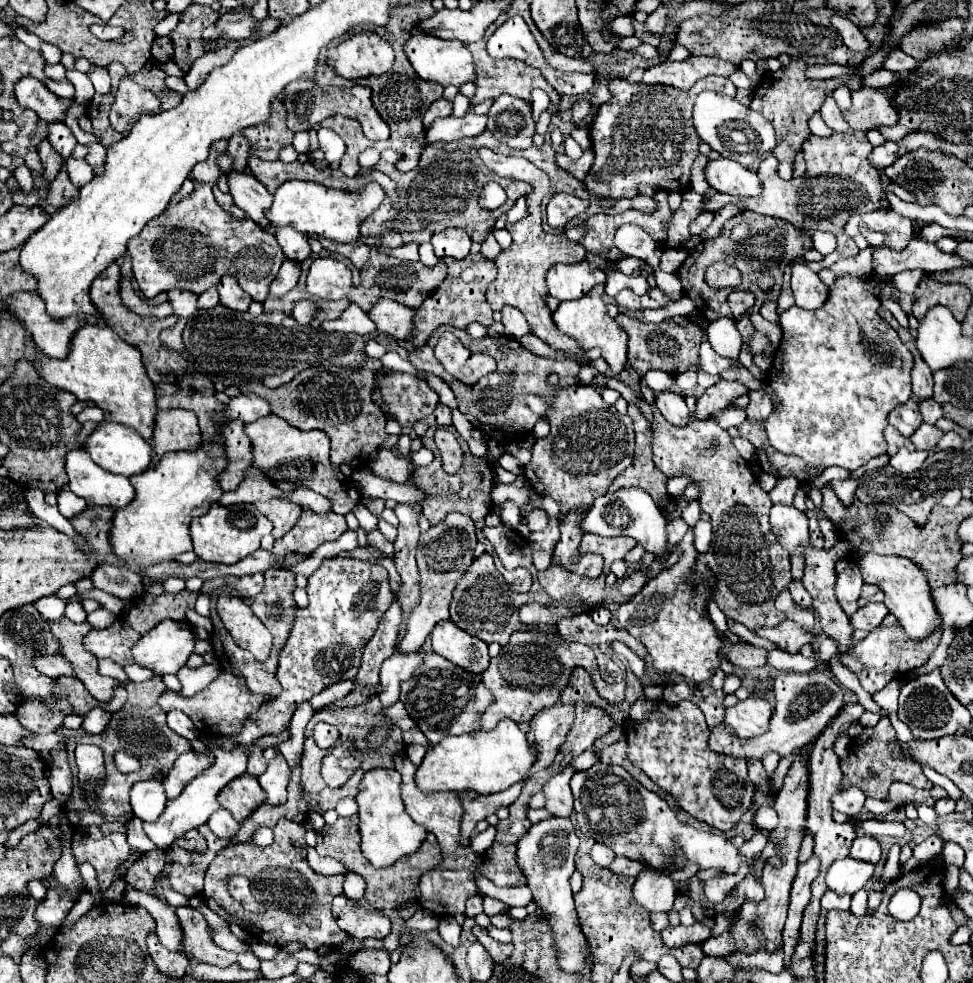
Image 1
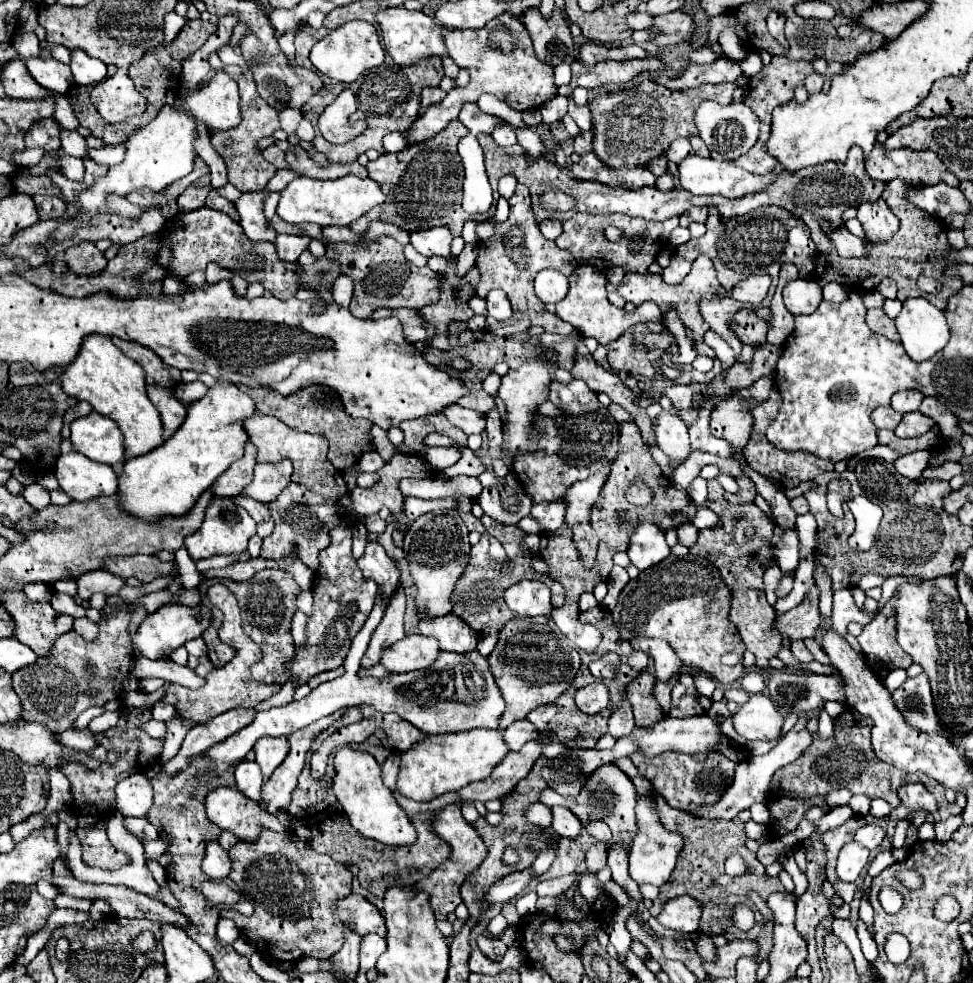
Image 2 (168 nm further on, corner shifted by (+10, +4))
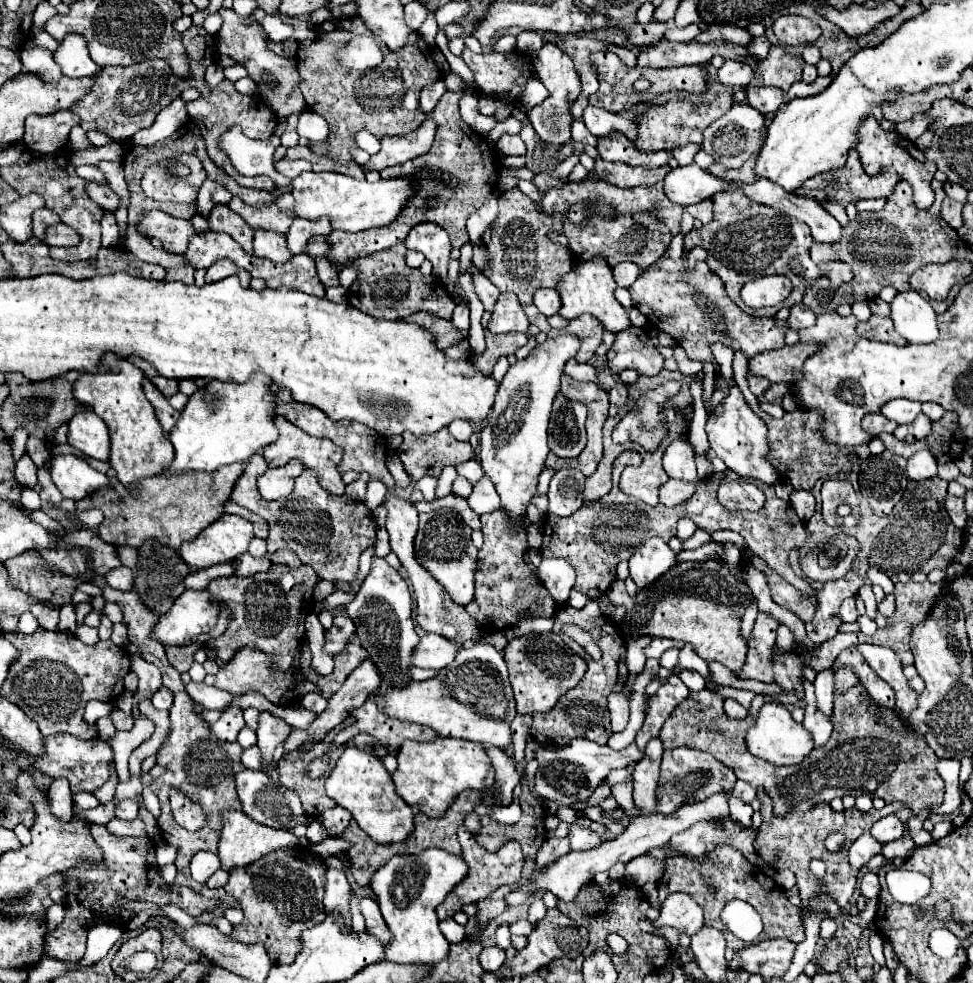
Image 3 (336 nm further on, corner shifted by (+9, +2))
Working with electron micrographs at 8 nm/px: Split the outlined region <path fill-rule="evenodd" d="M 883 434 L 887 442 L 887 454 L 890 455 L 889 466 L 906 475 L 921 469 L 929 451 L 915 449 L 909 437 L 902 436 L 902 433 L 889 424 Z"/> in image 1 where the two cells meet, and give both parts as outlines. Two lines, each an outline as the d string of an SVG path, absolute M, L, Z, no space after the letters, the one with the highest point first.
M888 424L883 434L887 442L887 454L890 457L897 454L900 448L906 448L910 452L914 451L914 444L910 442L909 437L902 436L902 433L898 432L894 426Z
M900 448L897 454L890 457L889 466L892 466L897 472L907 475L919 471L921 466L924 465L929 453L929 451L920 451L917 449L910 452L906 448Z

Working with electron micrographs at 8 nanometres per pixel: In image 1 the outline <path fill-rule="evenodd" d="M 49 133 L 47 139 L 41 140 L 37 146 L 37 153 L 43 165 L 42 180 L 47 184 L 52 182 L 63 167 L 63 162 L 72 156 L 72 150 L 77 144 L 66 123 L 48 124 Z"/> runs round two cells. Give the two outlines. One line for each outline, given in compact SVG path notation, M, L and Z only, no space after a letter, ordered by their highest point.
M52 123L48 124L48 127L47 140L62 158L68 159L77 144L74 134L69 127L66 127L66 123Z
M47 139L40 141L40 144L37 146L37 153L43 165L42 180L49 184L49 182L52 182L57 174L59 174L65 158L62 158L62 156L56 152L56 149L52 147L52 144L50 144L50 141Z

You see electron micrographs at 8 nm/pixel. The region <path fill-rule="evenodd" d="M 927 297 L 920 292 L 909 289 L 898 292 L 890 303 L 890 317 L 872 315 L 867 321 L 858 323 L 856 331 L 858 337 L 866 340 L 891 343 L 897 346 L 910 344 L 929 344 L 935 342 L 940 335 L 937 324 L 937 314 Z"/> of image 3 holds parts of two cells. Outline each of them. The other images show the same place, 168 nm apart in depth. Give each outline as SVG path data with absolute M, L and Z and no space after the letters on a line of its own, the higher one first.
M909 289L898 292L890 303L890 318L898 334L910 344L929 344L940 335L937 314L927 297Z
M872 315L867 321L856 326L858 337L866 340L905 346L908 341L898 334L890 317Z

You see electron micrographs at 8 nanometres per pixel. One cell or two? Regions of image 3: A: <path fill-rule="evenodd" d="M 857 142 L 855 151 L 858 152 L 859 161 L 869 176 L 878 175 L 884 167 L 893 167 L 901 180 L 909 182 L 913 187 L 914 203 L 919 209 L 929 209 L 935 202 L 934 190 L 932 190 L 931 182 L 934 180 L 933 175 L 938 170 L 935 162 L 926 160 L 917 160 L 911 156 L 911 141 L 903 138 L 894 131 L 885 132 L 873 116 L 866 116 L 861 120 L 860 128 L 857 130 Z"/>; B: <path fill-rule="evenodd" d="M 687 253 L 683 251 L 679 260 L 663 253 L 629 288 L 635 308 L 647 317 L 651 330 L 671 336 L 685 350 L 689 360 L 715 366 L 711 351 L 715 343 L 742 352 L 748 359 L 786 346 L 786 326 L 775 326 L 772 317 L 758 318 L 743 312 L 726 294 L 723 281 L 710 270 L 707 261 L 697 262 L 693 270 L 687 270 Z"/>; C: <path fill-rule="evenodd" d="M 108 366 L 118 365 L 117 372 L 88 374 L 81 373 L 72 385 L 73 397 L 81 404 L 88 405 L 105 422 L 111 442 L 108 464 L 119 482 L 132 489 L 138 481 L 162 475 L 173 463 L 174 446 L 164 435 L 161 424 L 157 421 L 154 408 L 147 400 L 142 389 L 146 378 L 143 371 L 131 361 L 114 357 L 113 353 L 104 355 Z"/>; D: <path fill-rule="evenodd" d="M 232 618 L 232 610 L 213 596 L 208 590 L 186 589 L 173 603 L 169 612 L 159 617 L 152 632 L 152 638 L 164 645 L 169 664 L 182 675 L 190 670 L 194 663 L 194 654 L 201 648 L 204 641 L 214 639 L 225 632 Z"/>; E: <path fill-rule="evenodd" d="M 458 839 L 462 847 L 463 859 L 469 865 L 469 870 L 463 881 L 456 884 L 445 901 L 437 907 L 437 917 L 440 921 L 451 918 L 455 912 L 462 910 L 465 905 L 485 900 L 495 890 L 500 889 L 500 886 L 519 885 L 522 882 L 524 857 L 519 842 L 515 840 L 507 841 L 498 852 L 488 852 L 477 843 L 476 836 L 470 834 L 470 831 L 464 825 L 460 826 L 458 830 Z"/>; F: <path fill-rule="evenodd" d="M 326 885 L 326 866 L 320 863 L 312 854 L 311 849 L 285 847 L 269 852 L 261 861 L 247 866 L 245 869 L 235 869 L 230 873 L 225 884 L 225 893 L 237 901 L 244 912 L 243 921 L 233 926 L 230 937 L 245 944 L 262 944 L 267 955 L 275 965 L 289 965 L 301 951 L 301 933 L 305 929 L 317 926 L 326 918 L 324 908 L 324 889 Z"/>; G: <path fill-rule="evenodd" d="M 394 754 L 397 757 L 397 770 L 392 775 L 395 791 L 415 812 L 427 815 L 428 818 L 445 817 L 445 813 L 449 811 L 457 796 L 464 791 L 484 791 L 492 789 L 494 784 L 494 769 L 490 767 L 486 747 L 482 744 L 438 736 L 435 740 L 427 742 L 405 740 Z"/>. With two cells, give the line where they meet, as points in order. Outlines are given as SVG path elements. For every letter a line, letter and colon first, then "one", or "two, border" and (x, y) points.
A: one
B: one
C: one
D: two, border (201, 645), (198, 642), (192, 642), (186, 645), (168, 645), (164, 647)
E: one
F: one
G: one

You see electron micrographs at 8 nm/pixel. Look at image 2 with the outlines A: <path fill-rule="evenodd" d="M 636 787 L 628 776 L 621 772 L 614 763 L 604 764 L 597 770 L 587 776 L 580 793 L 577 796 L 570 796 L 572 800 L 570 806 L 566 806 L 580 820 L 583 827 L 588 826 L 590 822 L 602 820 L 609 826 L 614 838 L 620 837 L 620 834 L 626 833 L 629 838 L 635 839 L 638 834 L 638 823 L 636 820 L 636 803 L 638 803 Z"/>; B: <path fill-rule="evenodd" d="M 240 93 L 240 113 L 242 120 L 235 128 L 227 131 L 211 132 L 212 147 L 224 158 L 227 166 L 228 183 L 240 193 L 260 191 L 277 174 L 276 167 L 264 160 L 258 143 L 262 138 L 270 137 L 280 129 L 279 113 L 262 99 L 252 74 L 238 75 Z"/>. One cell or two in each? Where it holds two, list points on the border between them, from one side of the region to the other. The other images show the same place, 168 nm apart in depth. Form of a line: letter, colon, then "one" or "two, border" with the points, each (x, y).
A: one
B: one

